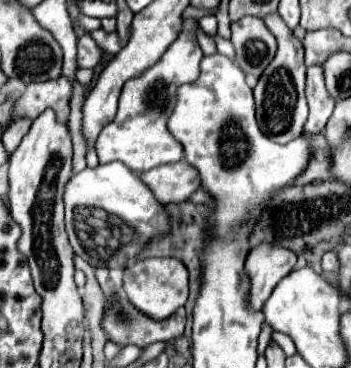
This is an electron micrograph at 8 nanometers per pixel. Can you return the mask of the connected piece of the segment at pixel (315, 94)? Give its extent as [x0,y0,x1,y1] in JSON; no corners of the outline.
[303,65,335,133]

